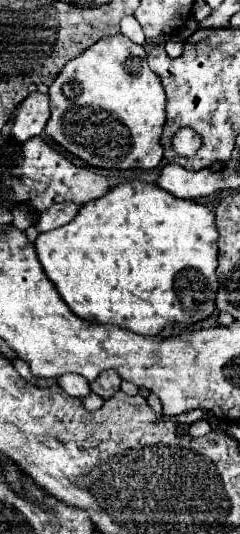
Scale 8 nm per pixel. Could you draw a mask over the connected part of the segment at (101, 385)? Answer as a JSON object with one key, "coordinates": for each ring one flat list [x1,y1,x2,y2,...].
{"coordinates":[[105,372,95,382,91,382,91,390,95,394,99,394,103,400,109,400,113,394,119,392,119,384,121,384,121,380,115,372]]}

